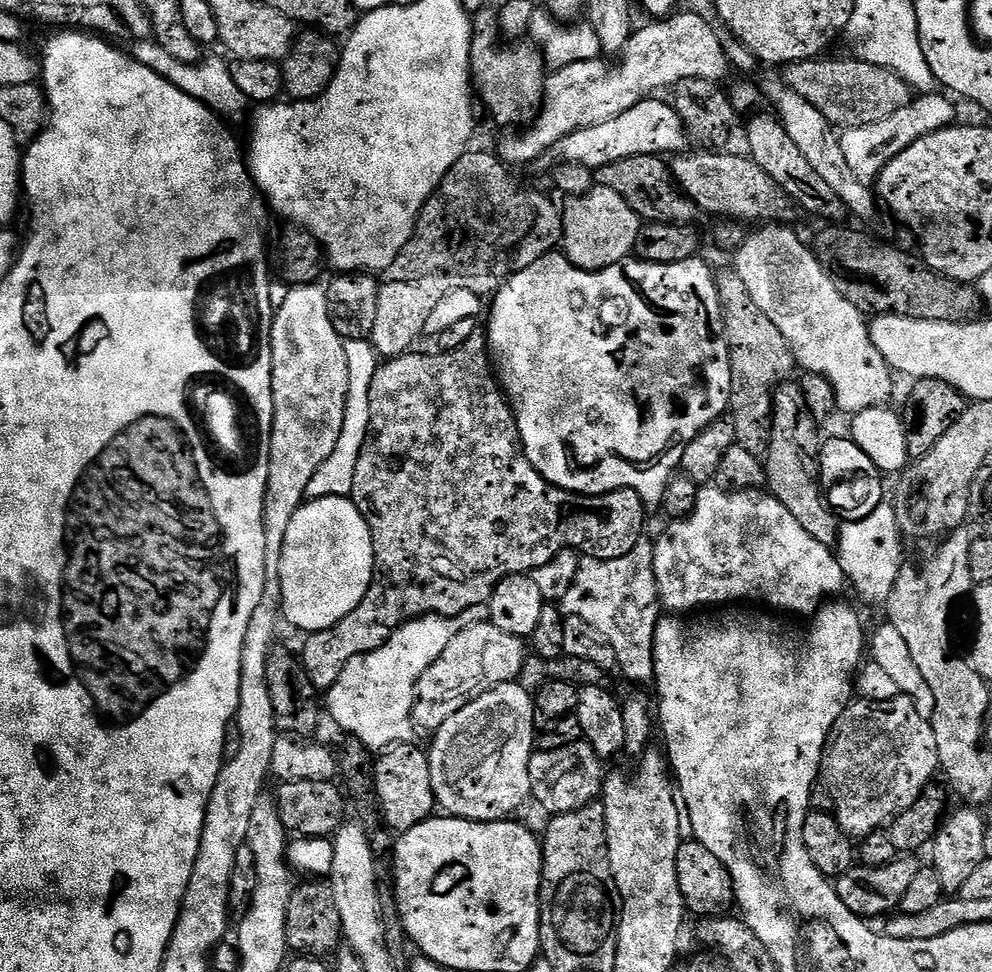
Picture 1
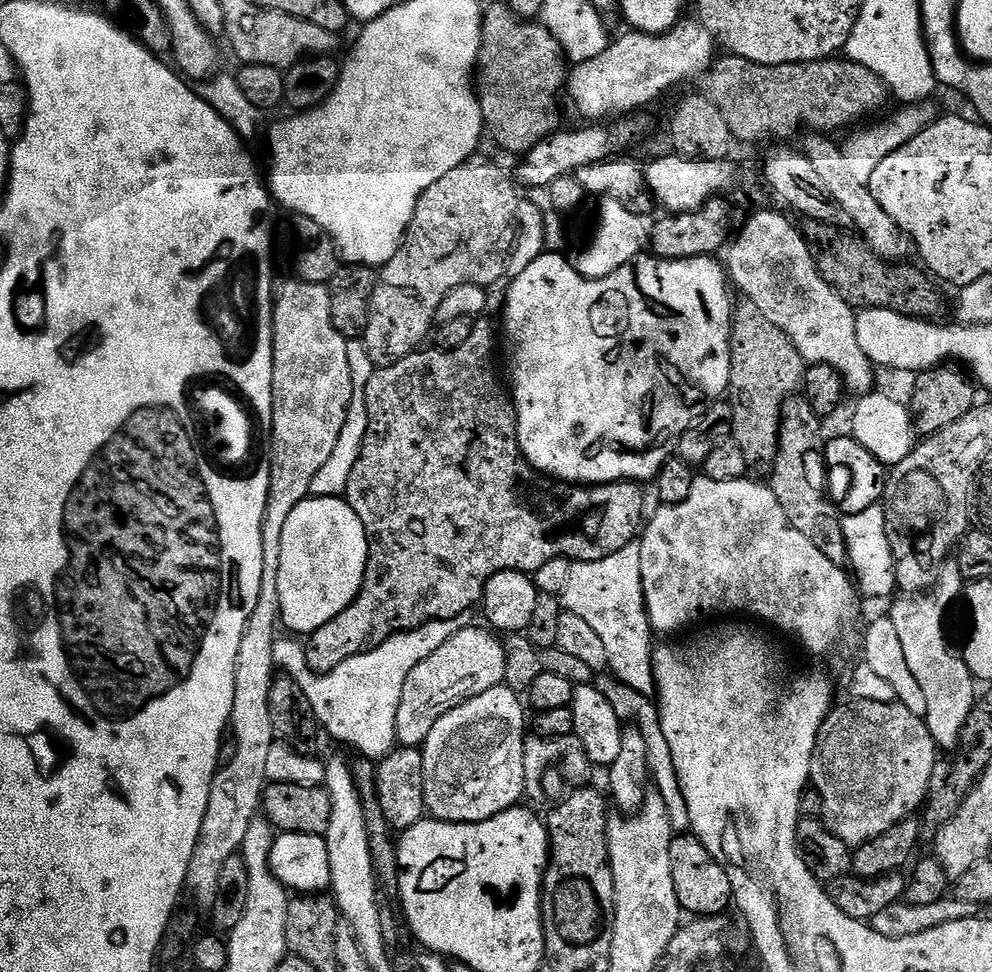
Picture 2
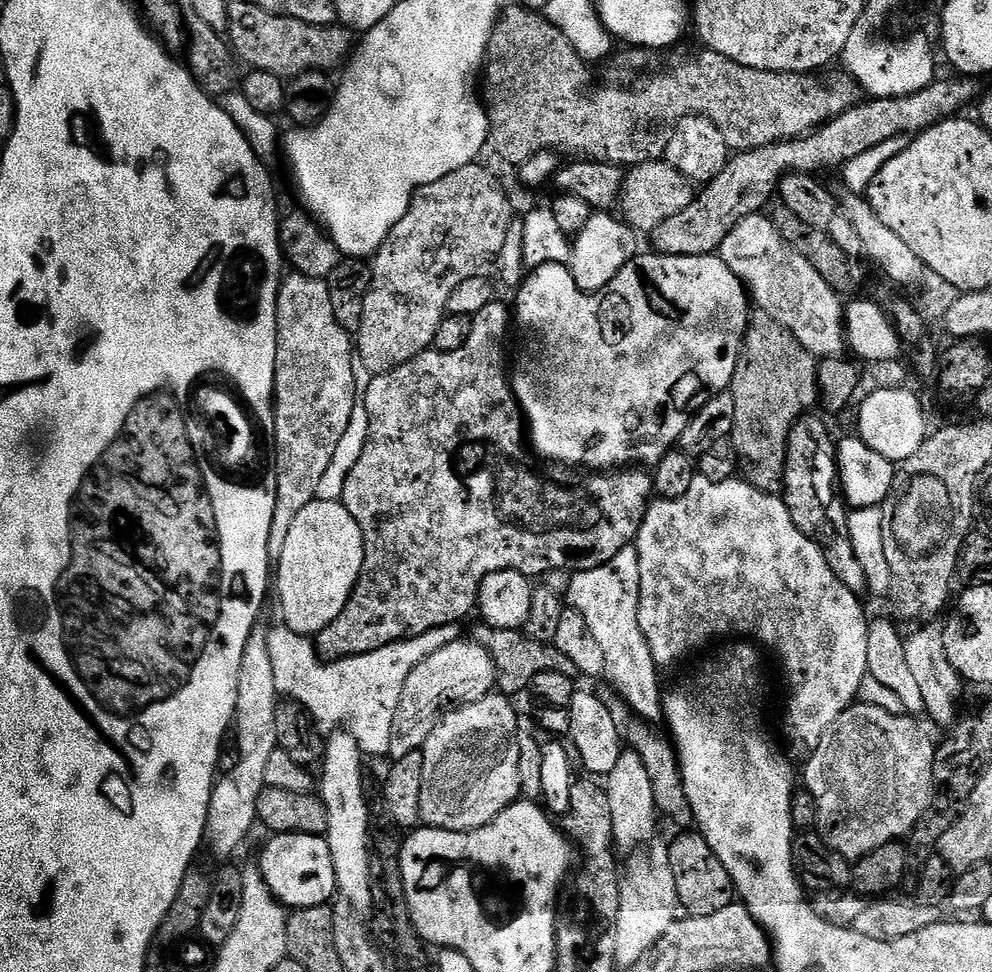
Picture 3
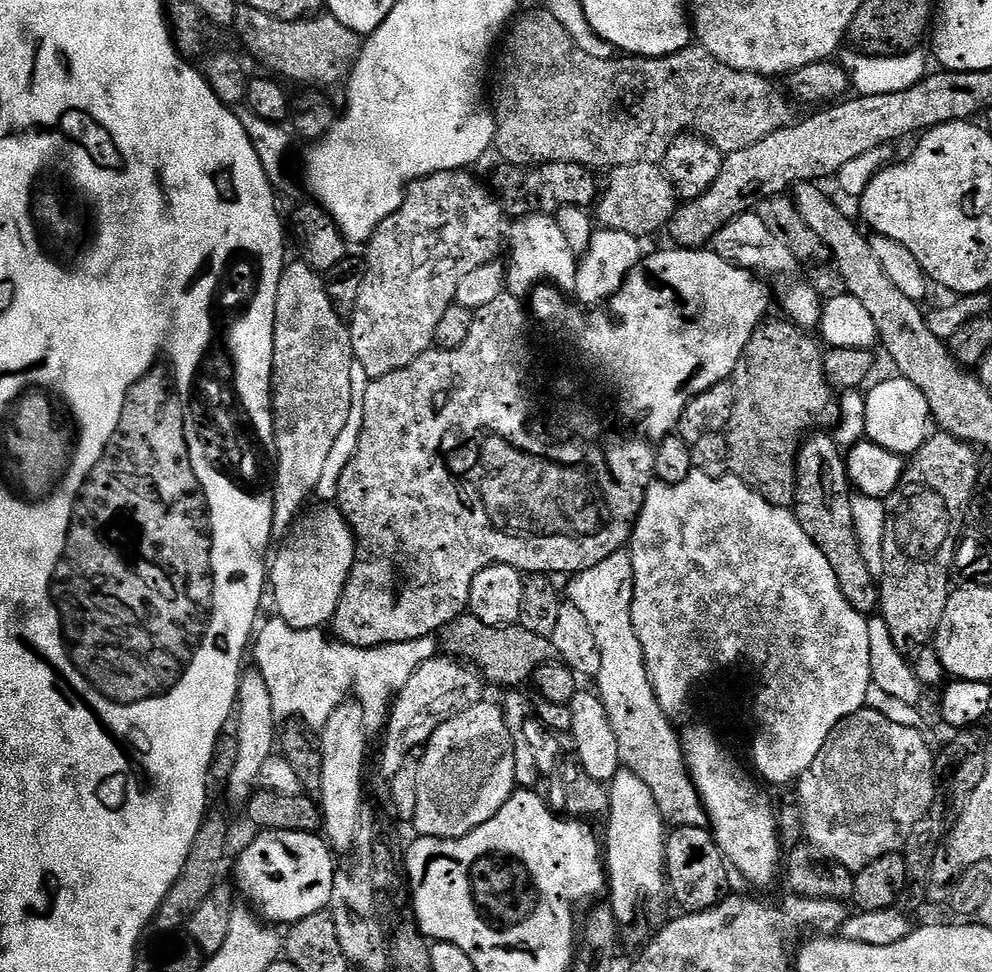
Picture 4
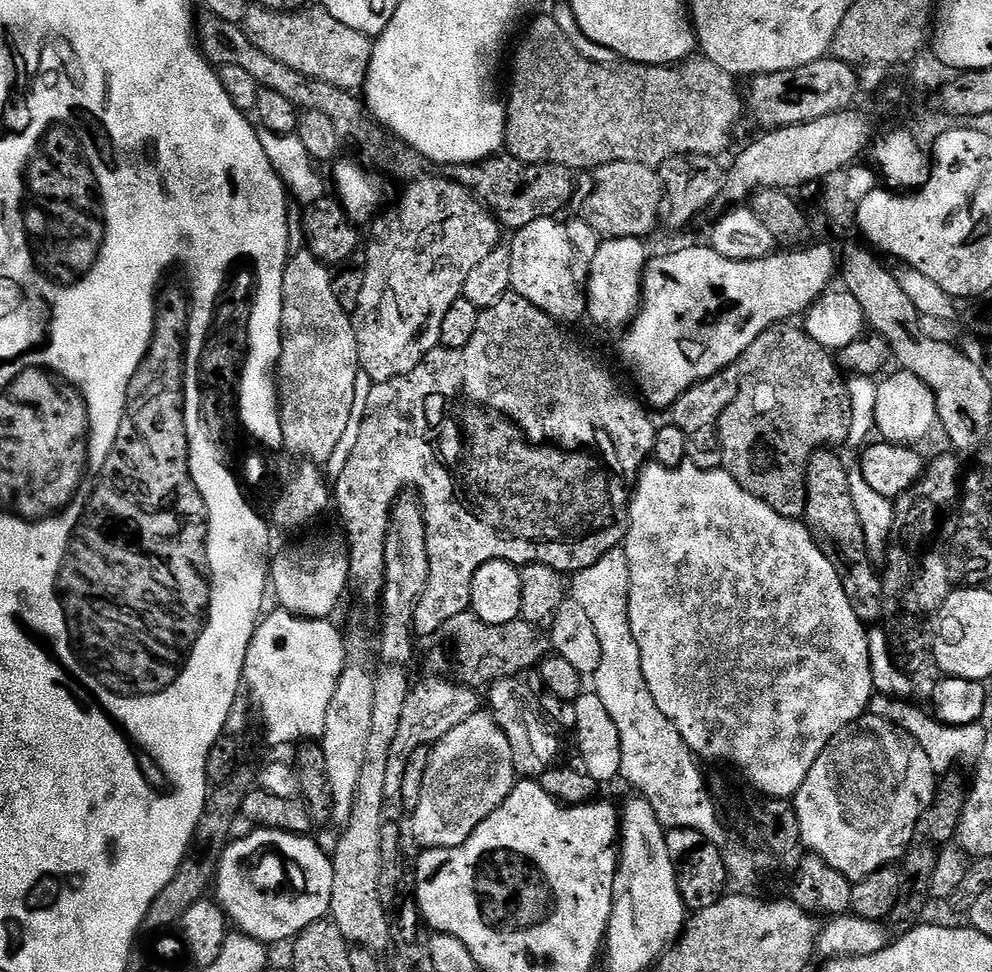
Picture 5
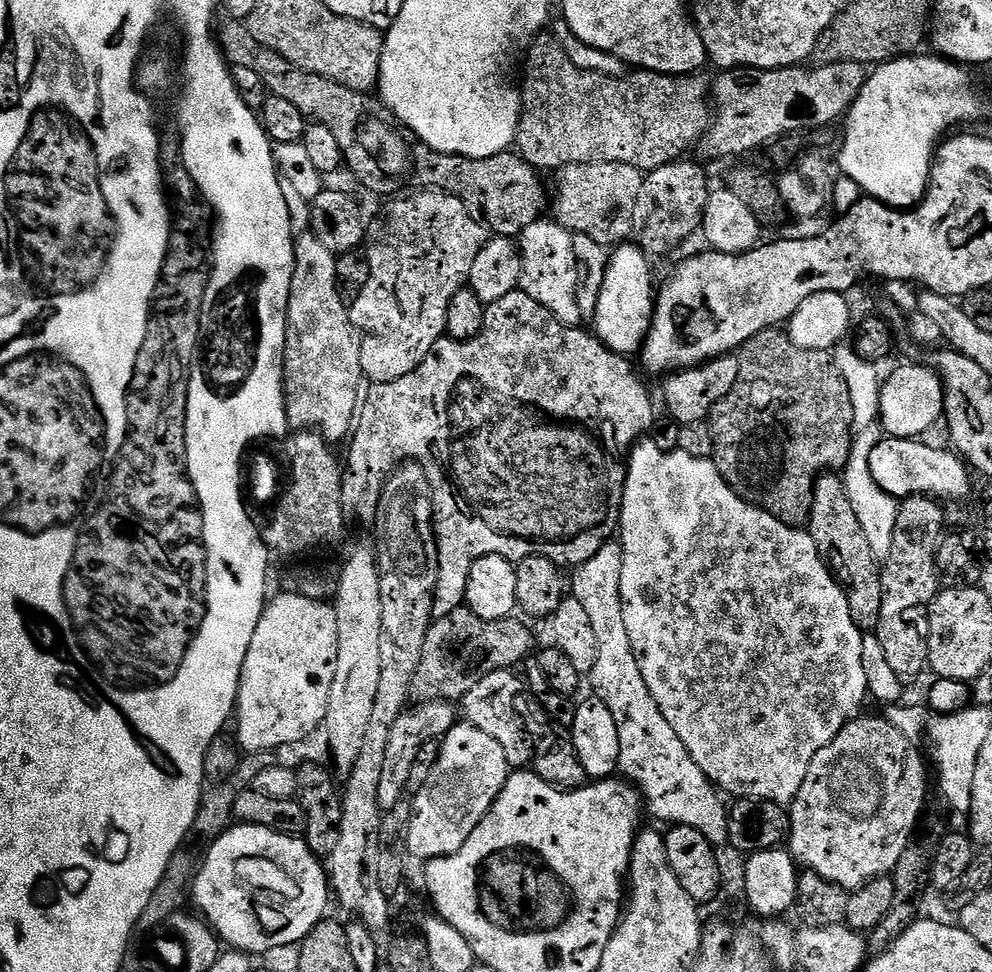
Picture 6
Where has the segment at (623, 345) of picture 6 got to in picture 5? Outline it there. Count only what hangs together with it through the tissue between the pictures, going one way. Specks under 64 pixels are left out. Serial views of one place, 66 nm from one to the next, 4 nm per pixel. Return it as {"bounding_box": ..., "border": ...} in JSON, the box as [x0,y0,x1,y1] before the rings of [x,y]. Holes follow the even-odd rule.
{"bounding_box":[586,236,650,329],"border":[[[639,236],[605,239],[598,254],[594,254],[592,267],[587,269],[586,280],[586,316],[600,328],[623,329],[640,311],[640,293],[644,286],[644,267],[647,266],[650,253]]]}

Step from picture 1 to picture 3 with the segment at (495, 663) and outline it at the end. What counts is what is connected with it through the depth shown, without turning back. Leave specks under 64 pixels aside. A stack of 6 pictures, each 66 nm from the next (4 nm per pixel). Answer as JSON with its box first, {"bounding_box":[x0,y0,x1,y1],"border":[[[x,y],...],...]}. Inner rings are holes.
{"bounding_box":[388,638,495,761],"border":[[[461,638],[442,646],[442,650],[434,650],[430,658],[410,670],[410,678],[406,678],[406,686],[402,686],[402,698],[394,714],[388,756],[397,761],[406,754],[421,751],[424,740],[430,738],[443,713],[461,704],[478,702],[495,688],[494,662],[487,650],[473,639]]]}

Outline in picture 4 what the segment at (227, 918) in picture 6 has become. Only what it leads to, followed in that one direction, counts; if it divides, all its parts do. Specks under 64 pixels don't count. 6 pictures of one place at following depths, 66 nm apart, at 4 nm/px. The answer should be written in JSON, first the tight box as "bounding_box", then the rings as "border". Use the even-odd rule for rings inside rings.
{"bounding_box":[234,830,332,926],"border":[[[267,830],[256,834],[256,837],[244,848],[244,853],[234,860],[234,884],[239,895],[249,900],[249,905],[258,909],[259,915],[273,926],[291,926],[310,914],[318,914],[328,908],[332,897],[332,856],[331,847],[319,835],[311,832],[270,832]]]}

